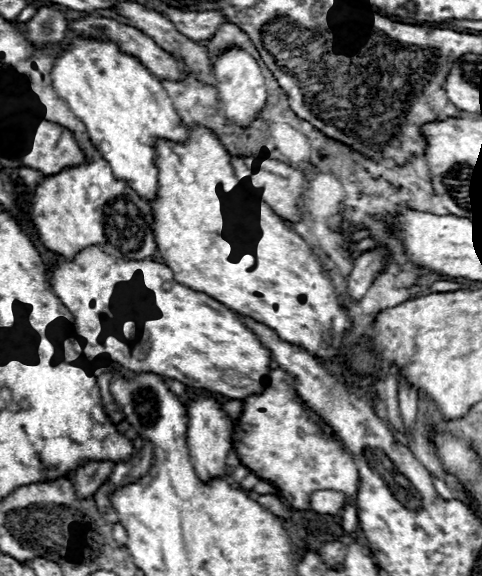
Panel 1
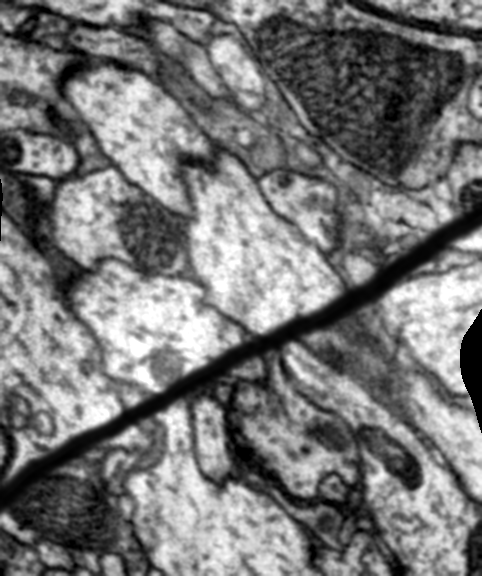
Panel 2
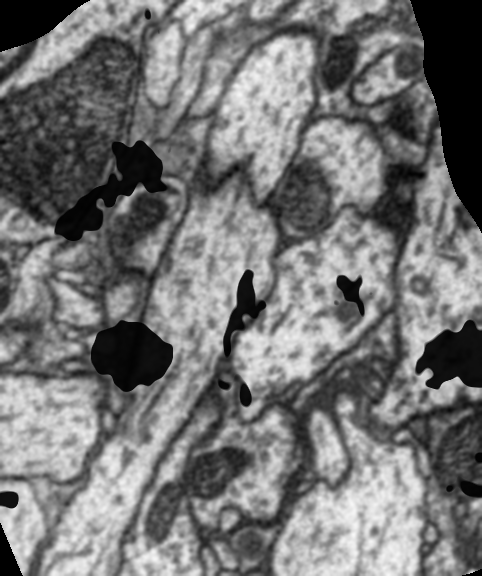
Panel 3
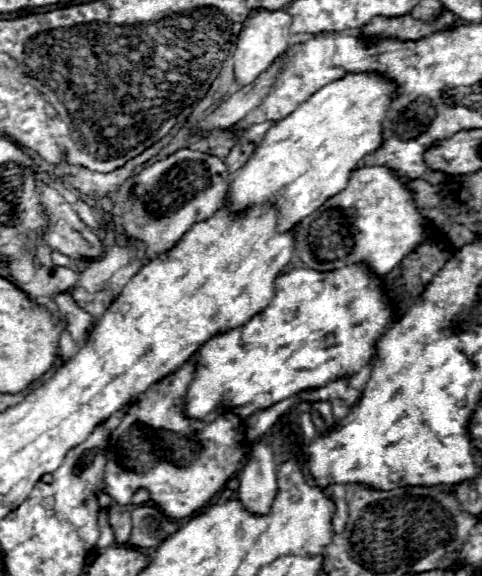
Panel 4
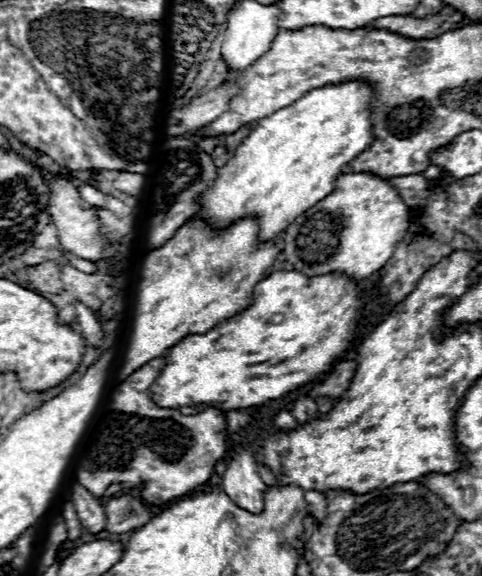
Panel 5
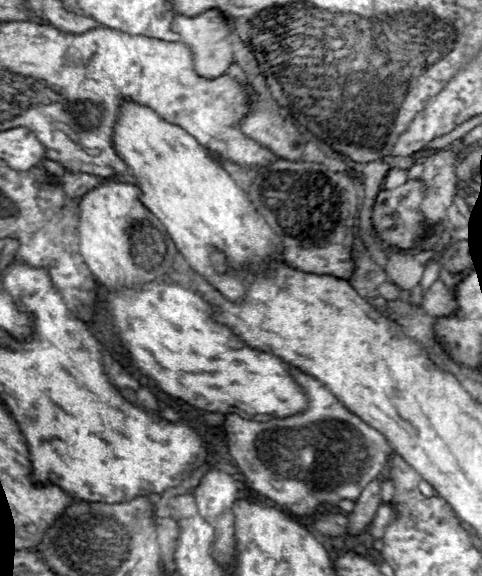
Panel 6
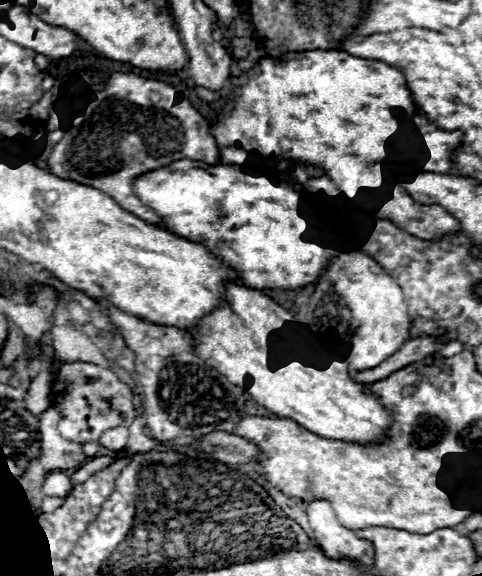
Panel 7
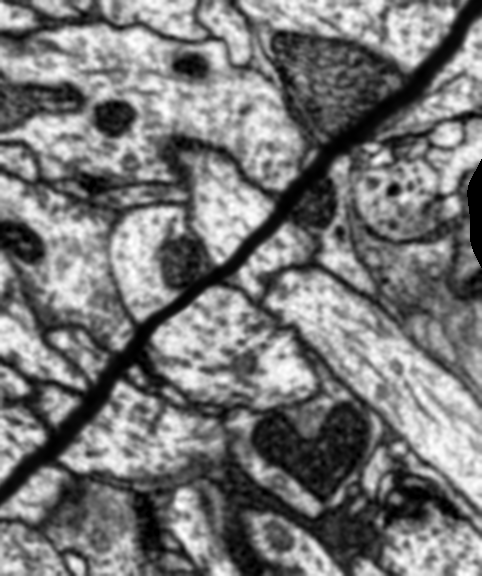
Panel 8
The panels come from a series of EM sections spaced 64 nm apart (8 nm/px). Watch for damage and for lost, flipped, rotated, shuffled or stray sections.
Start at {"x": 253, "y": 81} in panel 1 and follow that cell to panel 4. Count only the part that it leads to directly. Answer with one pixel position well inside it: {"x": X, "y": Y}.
{"x": 266, "y": 34}

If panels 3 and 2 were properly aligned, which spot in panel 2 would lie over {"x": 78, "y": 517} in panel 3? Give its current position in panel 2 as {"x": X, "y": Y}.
{"x": 472, "y": 427}

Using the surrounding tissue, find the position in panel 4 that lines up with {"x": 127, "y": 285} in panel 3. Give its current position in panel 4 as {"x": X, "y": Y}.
{"x": 137, "y": 242}

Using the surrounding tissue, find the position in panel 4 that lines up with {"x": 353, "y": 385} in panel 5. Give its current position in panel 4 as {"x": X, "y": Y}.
{"x": 366, "y": 384}

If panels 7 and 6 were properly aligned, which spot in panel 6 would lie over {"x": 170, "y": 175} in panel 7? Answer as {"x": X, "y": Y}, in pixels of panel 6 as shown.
{"x": 277, "y": 412}

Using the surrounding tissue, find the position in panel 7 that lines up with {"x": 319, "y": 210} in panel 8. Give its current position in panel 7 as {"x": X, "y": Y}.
{"x": 175, "y": 380}

